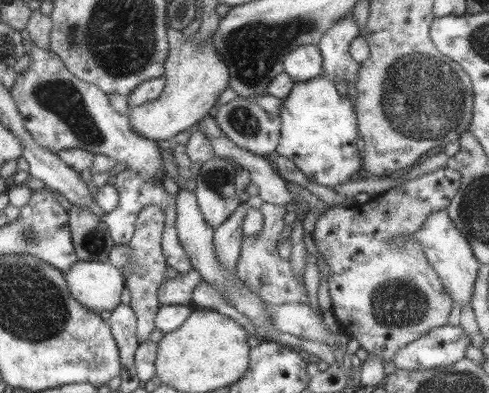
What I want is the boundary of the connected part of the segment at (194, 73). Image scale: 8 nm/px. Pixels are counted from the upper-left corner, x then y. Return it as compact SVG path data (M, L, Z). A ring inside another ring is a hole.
M166 29L168 56L164 60L164 89L155 100L135 106L126 114L130 131L142 139L158 143L172 141L179 132L188 130L216 108L219 94L228 87L228 68L212 46L212 36L204 44L194 44L191 36Z

